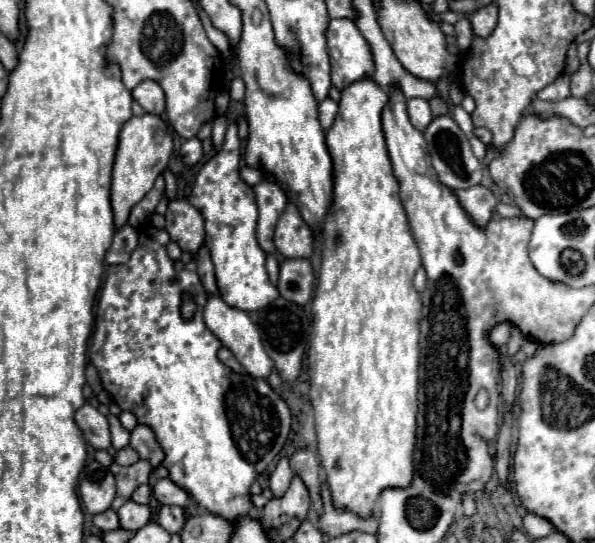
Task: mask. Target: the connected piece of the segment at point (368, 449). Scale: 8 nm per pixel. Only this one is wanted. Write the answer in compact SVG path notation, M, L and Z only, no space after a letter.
M372 79L356 81L342 91L338 117L326 131L326 145L334 165L334 187L332 205L322 226L324 245L307 351L317 452L325 468L332 503L338 509L350 509L362 519L372 515L374 503L384 489L410 487L418 413L418 323L422 319L422 301L412 285L412 277L420 267L420 251L412 237L384 143L380 113L386 103L388 95Z

